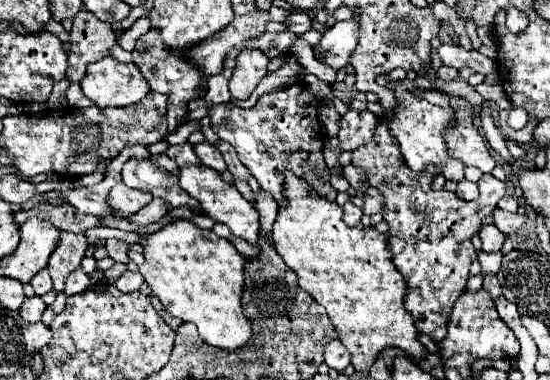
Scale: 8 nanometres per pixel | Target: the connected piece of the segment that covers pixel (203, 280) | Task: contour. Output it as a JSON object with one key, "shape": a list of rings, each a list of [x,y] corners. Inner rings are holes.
{"shape":[[[177,219],[161,231],[151,233],[141,245],[145,263],[139,271],[153,289],[153,295],[173,317],[195,323],[201,339],[213,347],[237,351],[249,343],[253,327],[251,319],[243,315],[241,305],[245,291],[245,259],[227,239],[217,237],[213,231],[199,229],[191,221]]]}

